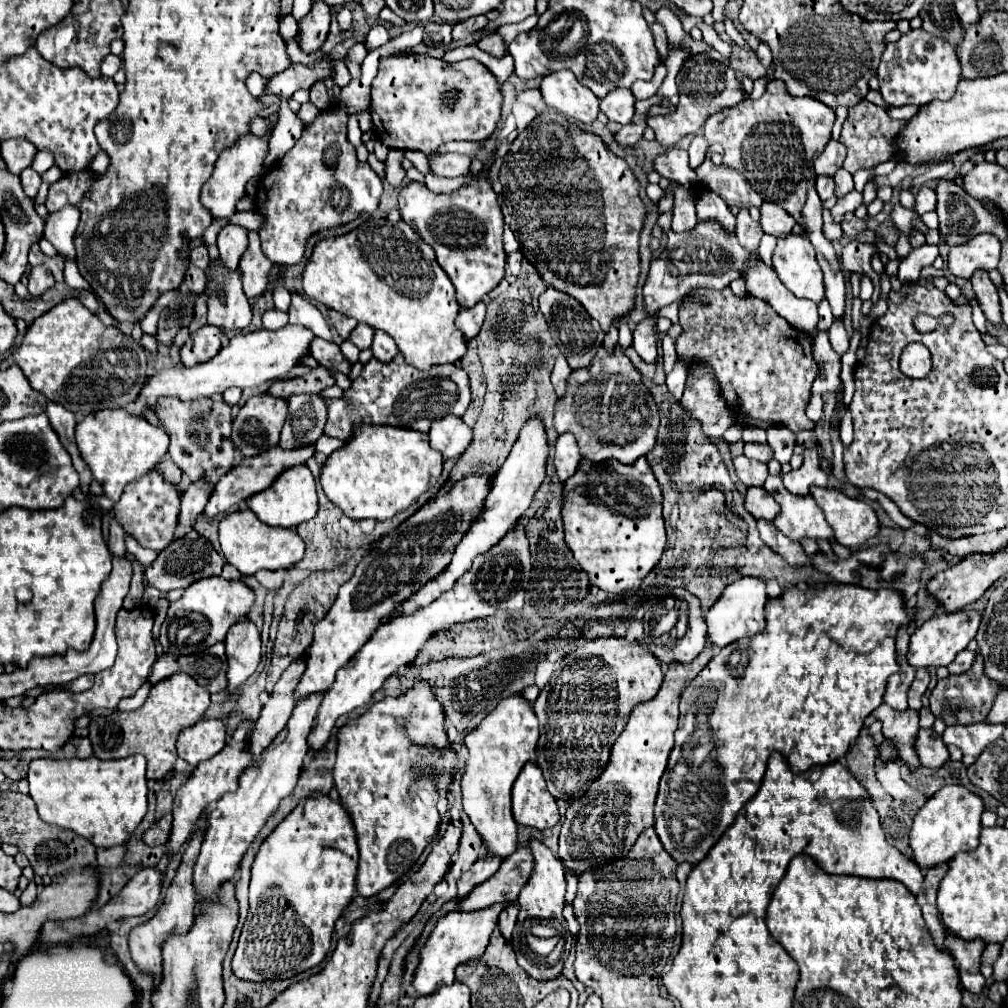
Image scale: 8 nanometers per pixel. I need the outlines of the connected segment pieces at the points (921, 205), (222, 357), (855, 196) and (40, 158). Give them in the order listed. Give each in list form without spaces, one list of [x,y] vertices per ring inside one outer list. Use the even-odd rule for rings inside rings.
[[[923,185],[923,187],[919,187],[919,191],[917,191],[917,195],[915,195],[915,207],[913,207],[913,211],[915,211],[917,215],[923,215],[923,213],[927,213],[927,211],[933,211],[933,209],[935,209],[935,203],[937,203],[935,191],[933,191],[931,187]]]
[[[287,323],[285,327],[277,329],[277,331],[253,331],[253,333],[243,333],[243,335],[235,335],[231,339],[227,339],[221,347],[221,351],[205,361],[199,363],[191,369],[187,367],[171,367],[171,369],[163,369],[157,375],[153,375],[147,385],[141,389],[141,395],[137,397],[135,403],[129,403],[125,407],[127,413],[131,415],[143,415],[143,409],[155,407],[157,397],[169,395],[169,397],[179,397],[183,401],[193,401],[199,397],[211,397],[211,395],[219,395],[229,387],[255,387],[267,381],[275,381],[275,379],[283,379],[295,365],[299,365],[303,361],[303,357],[309,355],[309,343],[313,341],[315,333],[309,331],[303,325],[291,325]]]
[[[853,189],[853,191],[851,191],[851,193],[847,193],[845,197],[837,199],[837,205],[831,209],[831,215],[833,215],[833,219],[835,219],[837,223],[841,223],[841,221],[843,221],[843,215],[845,215],[847,211],[855,211],[861,203],[863,203],[861,193]]]
[[[48,149],[38,151],[31,167],[38,173],[44,173],[55,164],[54,155]]]

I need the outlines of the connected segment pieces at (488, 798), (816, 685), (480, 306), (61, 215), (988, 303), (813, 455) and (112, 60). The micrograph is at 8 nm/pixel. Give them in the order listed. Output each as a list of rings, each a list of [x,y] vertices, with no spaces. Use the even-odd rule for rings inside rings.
[[[513,695],[509,699],[503,699],[495,711],[491,711],[483,723],[471,731],[465,737],[465,747],[469,751],[469,761],[465,765],[463,777],[461,777],[461,797],[463,797],[463,807],[465,813],[469,815],[473,827],[477,829],[479,837],[483,839],[485,847],[487,847],[487,855],[489,857],[509,857],[511,853],[517,851],[517,823],[513,819],[511,813],[511,787],[519,775],[519,771],[523,769],[525,763],[535,763],[537,755],[535,755],[535,745],[539,739],[539,727],[537,727],[537,717],[533,713],[531,703],[527,703],[523,699],[523,695]]]
[[[823,585],[815,591],[799,591],[797,587],[789,587],[781,599],[769,599],[765,605],[765,631],[721,649],[681,697],[675,747],[661,777],[655,803],[655,833],[665,851],[677,863],[689,861],[691,865],[697,865],[703,861],[709,849],[735,821],[741,807],[759,791],[771,753],[781,753],[795,773],[803,773],[817,765],[829,765],[845,757],[851,743],[855,743],[865,717],[883,701],[887,679],[897,671],[895,633],[899,625],[909,623],[913,615],[915,611],[909,611],[903,605],[901,593],[893,589],[869,591],[855,585]],[[701,747],[711,747],[711,751],[703,765],[699,765],[697,775],[689,775],[683,787],[671,787],[671,767],[679,761],[687,761],[687,749],[693,753],[693,749]]]
[[[479,301],[477,305],[459,311],[459,315],[455,319],[455,325],[465,333],[467,339],[473,339],[479,333],[481,325],[483,325],[483,319],[485,319],[485,309],[487,309],[487,305],[483,301]]]
[[[67,205],[65,209],[59,209],[57,213],[49,213],[45,219],[45,239],[55,245],[59,255],[75,257],[73,247],[73,235],[79,225],[79,211],[73,205]]]
[[[977,271],[971,277],[971,283],[973,283],[975,299],[979,301],[979,307],[985,313],[987,321],[991,321],[995,327],[999,327],[1001,325],[1001,305],[999,305],[997,289],[995,289],[995,285],[989,279],[989,273]]]
[[[813,447],[805,449],[803,457],[805,457],[805,461],[803,461],[801,469],[789,471],[783,475],[785,489],[797,497],[807,497],[811,487],[831,487],[827,473],[821,469],[817,451]]]
[[[109,55],[105,57],[105,61],[101,61],[101,75],[113,77],[119,67],[121,67],[121,59],[117,55]]]

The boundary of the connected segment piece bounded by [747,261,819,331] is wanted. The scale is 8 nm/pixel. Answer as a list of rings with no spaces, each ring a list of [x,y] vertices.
[[[763,261],[759,267],[747,271],[747,293],[761,297],[761,301],[769,301],[777,315],[785,317],[793,329],[811,331],[819,321],[817,305],[809,299],[793,297],[793,293],[789,293],[789,289],[779,281],[777,273]]]

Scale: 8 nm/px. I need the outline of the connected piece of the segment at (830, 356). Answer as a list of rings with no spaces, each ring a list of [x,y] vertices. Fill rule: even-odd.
[[[819,333],[813,339],[813,359],[819,367],[819,373],[813,381],[813,393],[831,391],[837,395],[841,391],[841,379],[839,379],[841,357],[831,349],[827,333]]]

